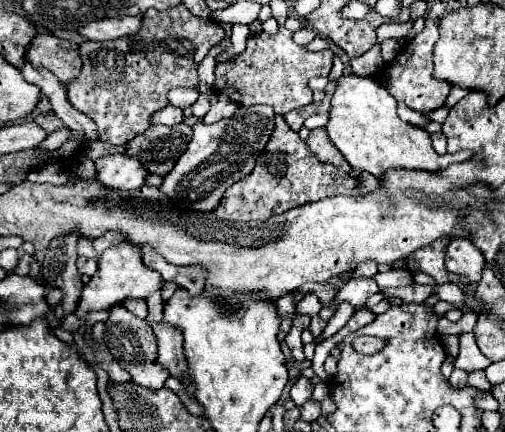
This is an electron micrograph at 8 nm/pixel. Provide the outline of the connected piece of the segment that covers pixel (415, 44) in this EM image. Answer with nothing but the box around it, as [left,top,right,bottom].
[383,17,451,111]

